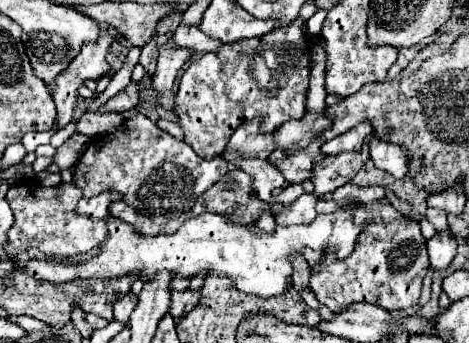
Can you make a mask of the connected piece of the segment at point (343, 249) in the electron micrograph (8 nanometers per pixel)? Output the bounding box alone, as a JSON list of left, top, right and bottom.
[22,202,372,298]

